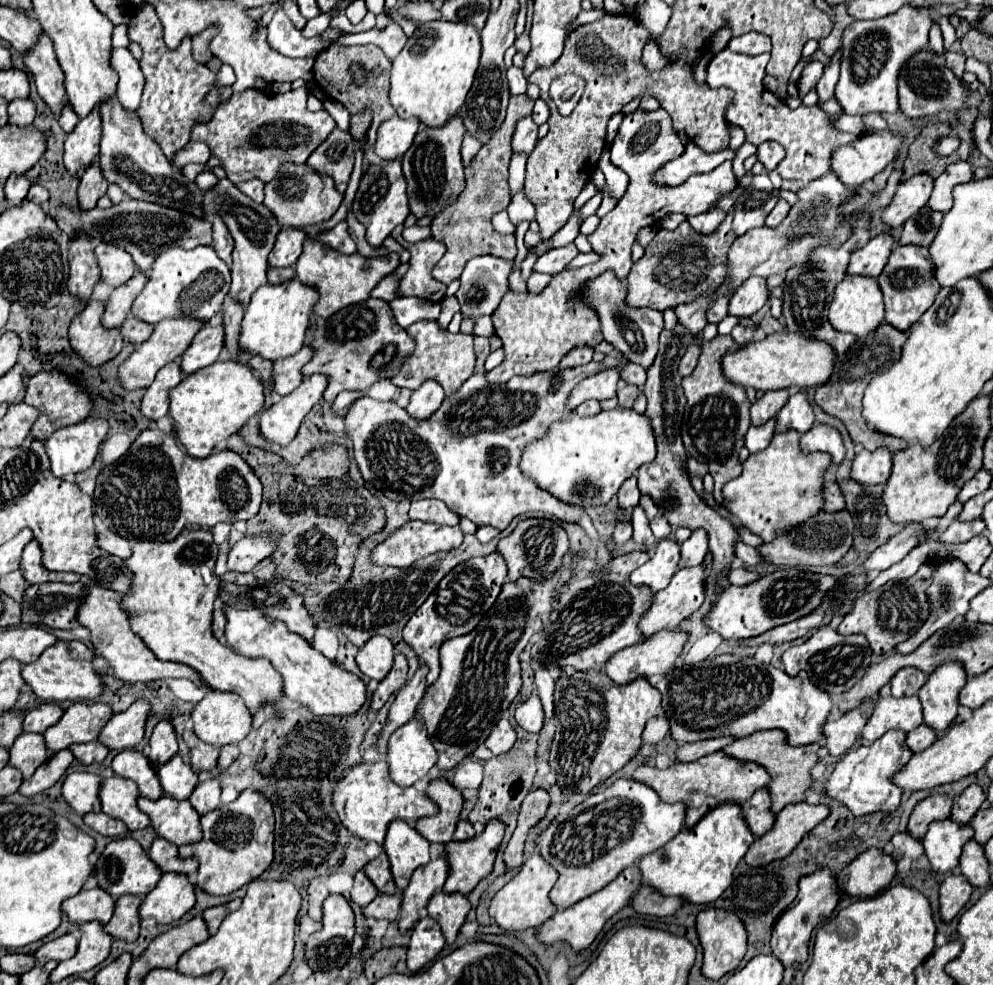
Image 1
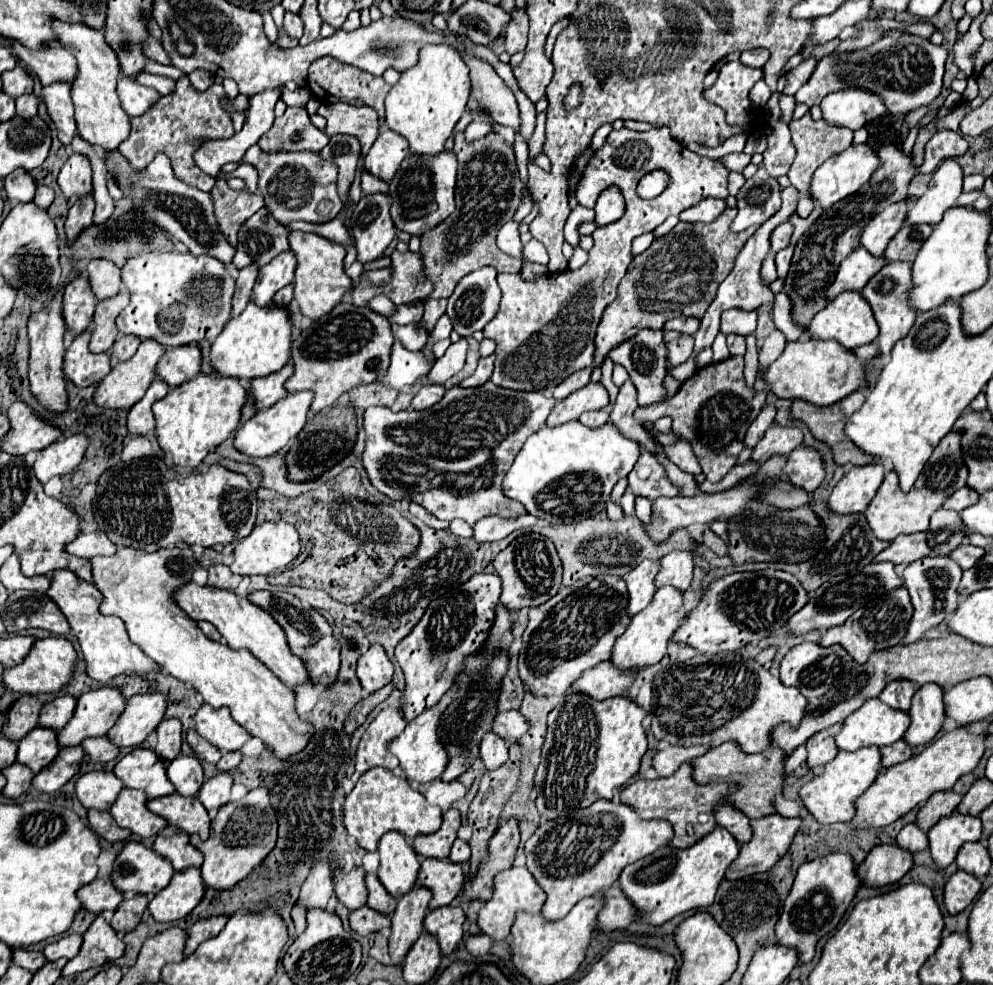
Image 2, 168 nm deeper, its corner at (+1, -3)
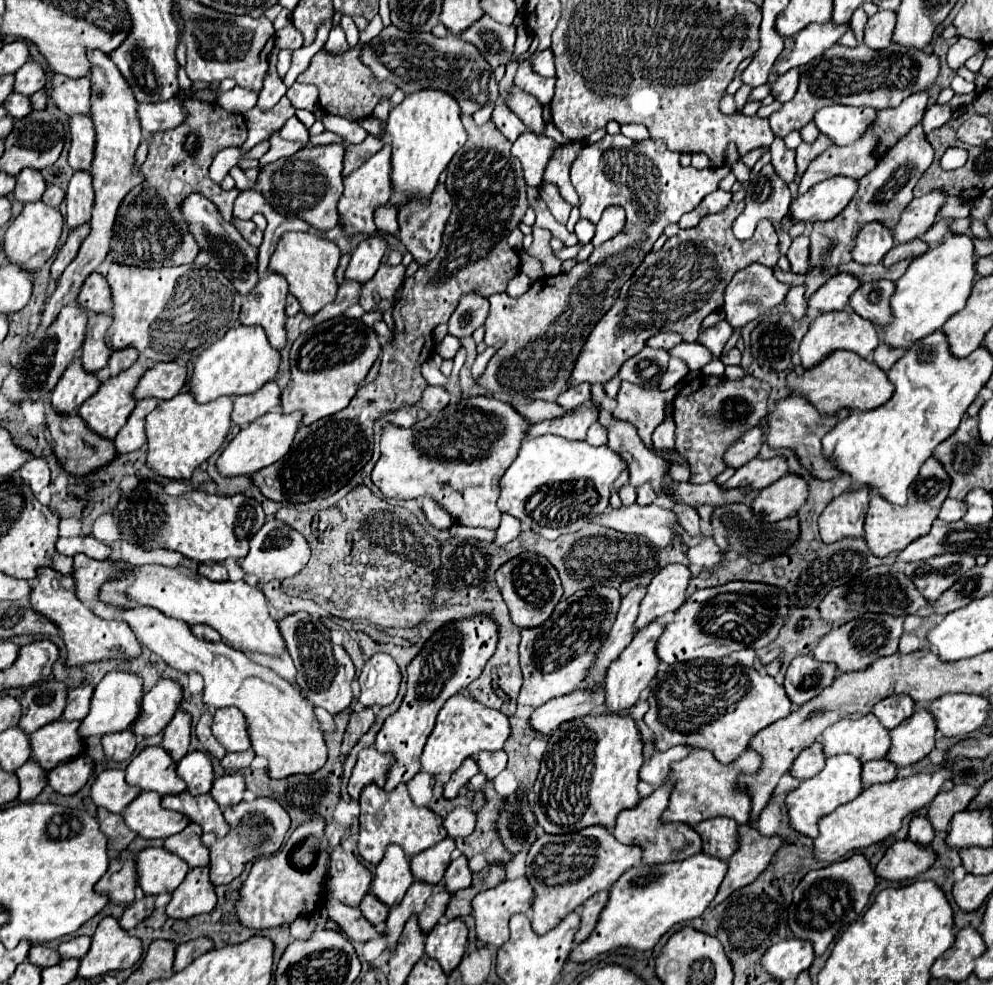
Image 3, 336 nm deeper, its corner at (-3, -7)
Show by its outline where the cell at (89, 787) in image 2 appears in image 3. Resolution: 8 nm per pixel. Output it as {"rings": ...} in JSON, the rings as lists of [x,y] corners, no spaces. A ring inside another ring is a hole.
{"rings":[[[107,769],[99,773],[91,787],[91,799],[97,807],[105,807],[111,813],[121,813],[137,795],[139,787],[125,783],[123,769]]]}

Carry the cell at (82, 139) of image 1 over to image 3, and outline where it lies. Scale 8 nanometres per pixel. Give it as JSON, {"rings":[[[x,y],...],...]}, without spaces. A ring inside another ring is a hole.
{"rings":[[[77,171],[67,187],[67,215],[65,223],[69,229],[75,229],[83,223],[91,221],[91,207],[93,207],[93,187],[91,187],[91,175],[87,171]]]}

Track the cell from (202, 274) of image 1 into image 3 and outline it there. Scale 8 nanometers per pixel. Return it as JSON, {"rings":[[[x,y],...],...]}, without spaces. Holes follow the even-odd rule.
{"rings":[[[111,263],[107,283],[113,299],[113,323],[105,337],[109,347],[113,351],[135,347],[153,363],[175,361],[179,365],[187,365],[235,327],[239,319],[241,295],[229,279],[195,263],[161,269]]]}

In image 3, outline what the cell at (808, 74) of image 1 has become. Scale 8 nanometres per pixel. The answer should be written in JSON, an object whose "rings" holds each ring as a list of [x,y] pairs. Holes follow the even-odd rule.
{"rings":[[[791,69],[785,75],[781,75],[777,81],[771,83],[771,95],[775,101],[791,101],[799,85],[799,69]]]}

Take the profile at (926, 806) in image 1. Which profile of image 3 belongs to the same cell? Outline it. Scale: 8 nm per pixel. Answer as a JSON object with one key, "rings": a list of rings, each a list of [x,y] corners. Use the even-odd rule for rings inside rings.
{"rings":[[[955,785],[949,791],[941,791],[929,807],[929,821],[933,823],[935,831],[945,831],[951,823],[951,817],[963,809],[967,809],[967,805],[971,803],[971,799],[977,795],[977,789],[971,785]]]}

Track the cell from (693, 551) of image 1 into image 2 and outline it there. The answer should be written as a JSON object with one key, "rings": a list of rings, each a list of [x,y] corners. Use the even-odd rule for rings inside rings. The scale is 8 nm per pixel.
{"rings":[[[673,551],[661,559],[661,569],[655,577],[655,585],[673,585],[685,591],[693,579],[693,551]]]}

